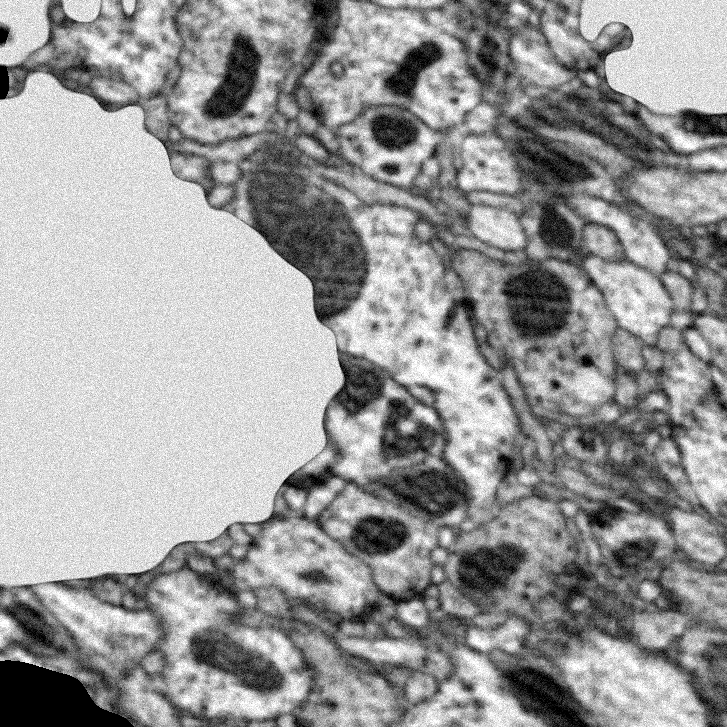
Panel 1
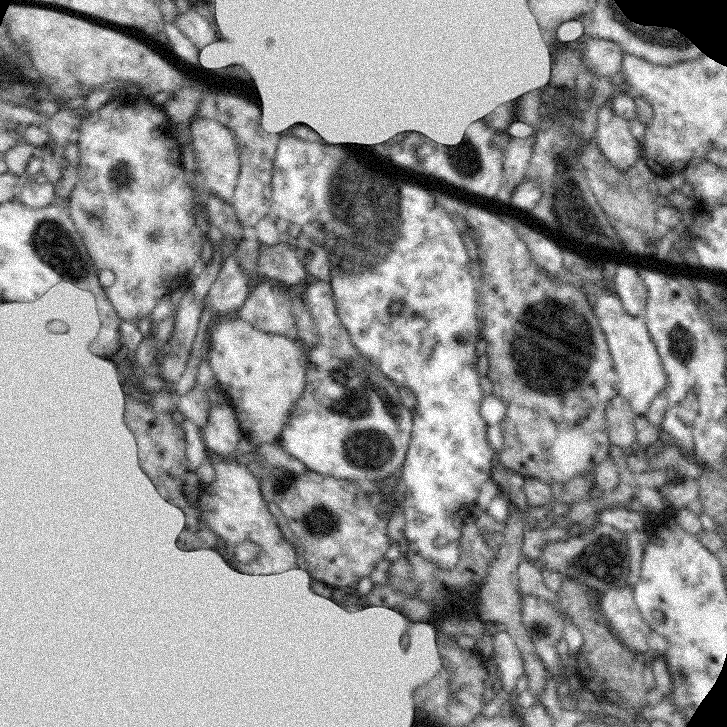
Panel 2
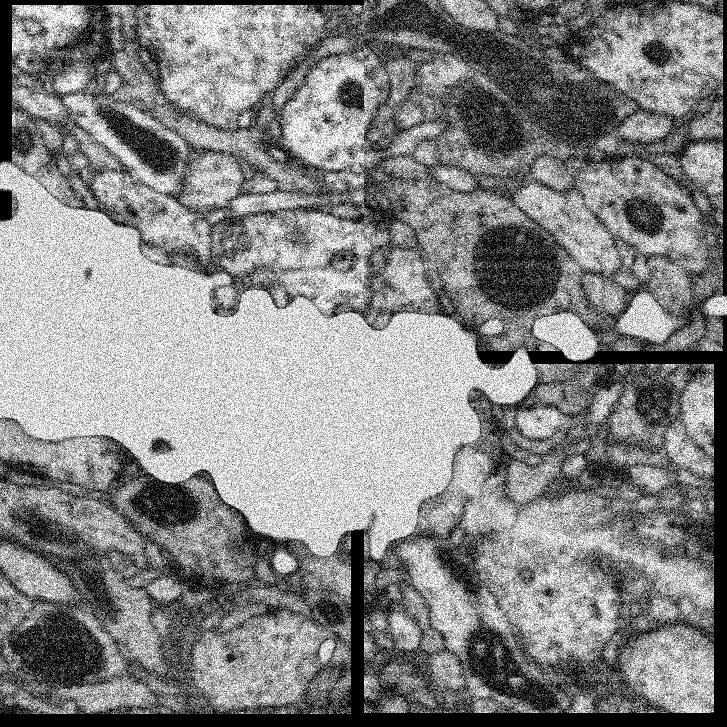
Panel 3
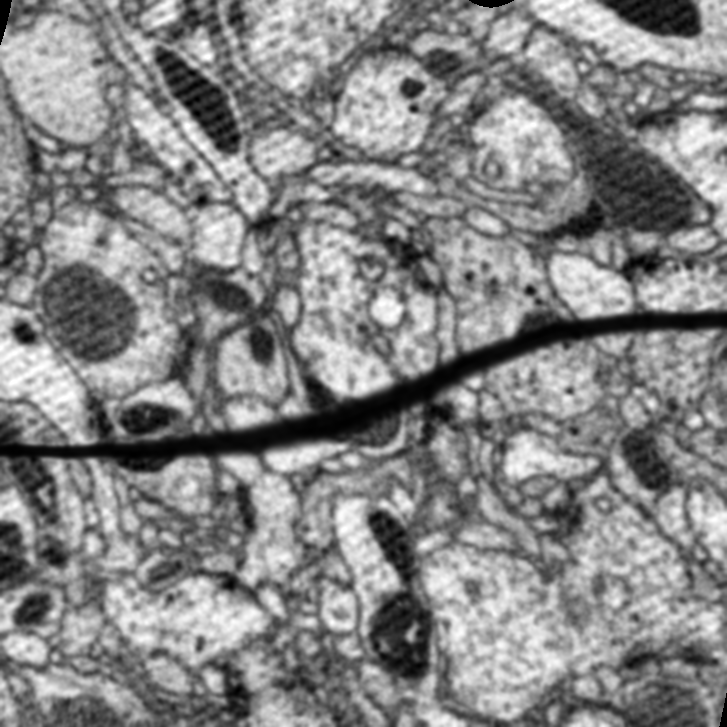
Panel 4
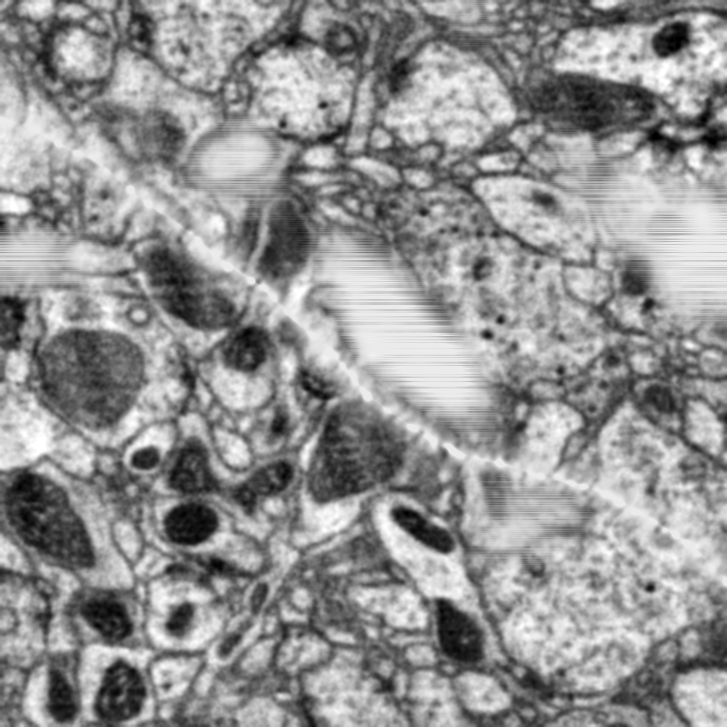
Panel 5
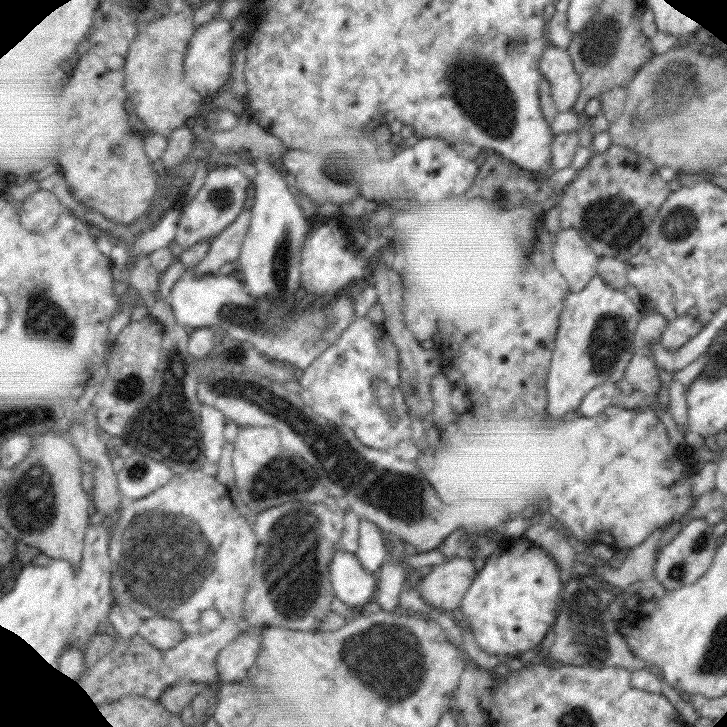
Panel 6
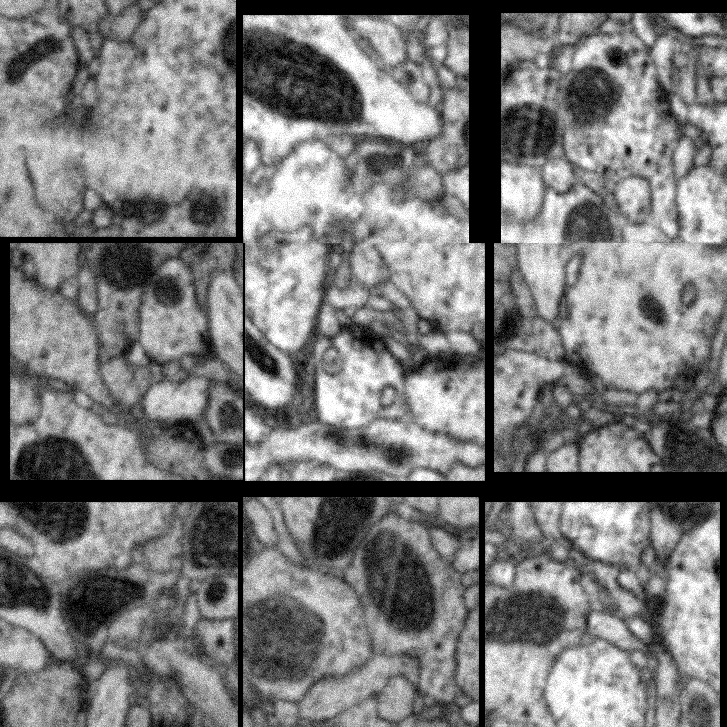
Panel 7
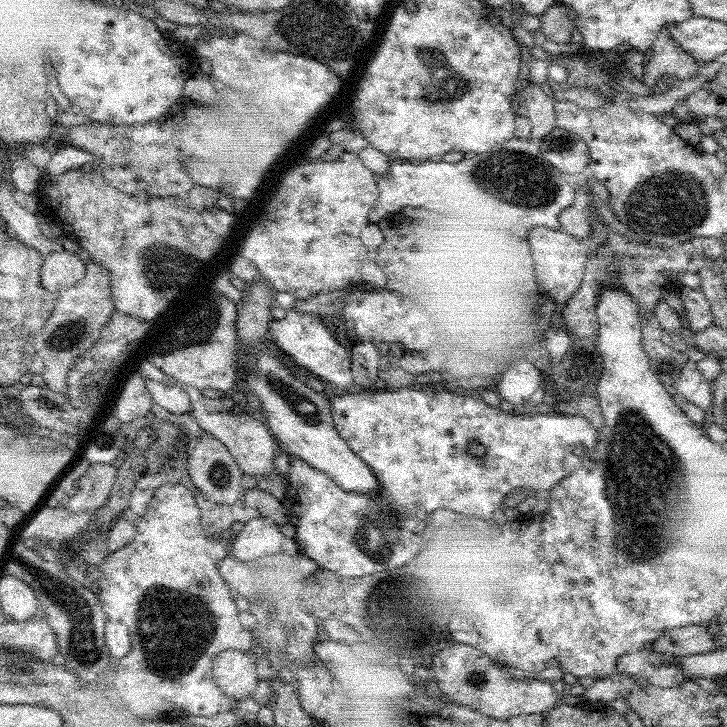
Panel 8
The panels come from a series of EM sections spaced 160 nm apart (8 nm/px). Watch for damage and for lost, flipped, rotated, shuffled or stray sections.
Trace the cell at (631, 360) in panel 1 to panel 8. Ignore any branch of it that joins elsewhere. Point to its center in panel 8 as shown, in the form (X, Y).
(560, 258)

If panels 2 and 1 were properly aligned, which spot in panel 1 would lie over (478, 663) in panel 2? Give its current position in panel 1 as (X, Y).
(572, 613)

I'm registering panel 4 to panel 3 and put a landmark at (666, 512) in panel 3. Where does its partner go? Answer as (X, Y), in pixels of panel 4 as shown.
(636, 592)

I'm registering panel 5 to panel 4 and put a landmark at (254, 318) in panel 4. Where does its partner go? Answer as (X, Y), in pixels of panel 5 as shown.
(247, 334)

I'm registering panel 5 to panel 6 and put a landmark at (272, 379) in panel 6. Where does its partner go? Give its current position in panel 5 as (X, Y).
(298, 424)

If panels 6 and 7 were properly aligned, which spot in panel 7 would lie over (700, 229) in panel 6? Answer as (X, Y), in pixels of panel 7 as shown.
(601, 84)

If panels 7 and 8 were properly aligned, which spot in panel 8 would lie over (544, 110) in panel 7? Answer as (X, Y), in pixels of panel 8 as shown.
(649, 258)

